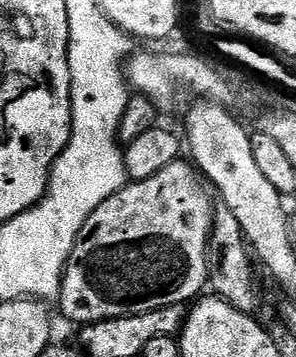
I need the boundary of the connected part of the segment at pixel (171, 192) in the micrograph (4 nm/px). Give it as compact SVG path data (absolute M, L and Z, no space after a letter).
M180 158L175 160L165 170L153 174L153 178L145 178L128 183L119 192L114 192L87 220L81 236L82 239L76 243L75 248L71 251L71 257L67 260L67 267L63 269L63 283L60 286L60 294L57 299L57 305L73 323L78 326L88 324L100 324L102 320L112 320L122 316L140 316L153 310L161 310L165 306L177 306L178 304L186 305L187 300L194 301L202 288L206 289L209 284L209 241L211 239L211 222L213 219L213 196L207 193L208 185L201 175L199 168L194 163L185 162L186 159Z

